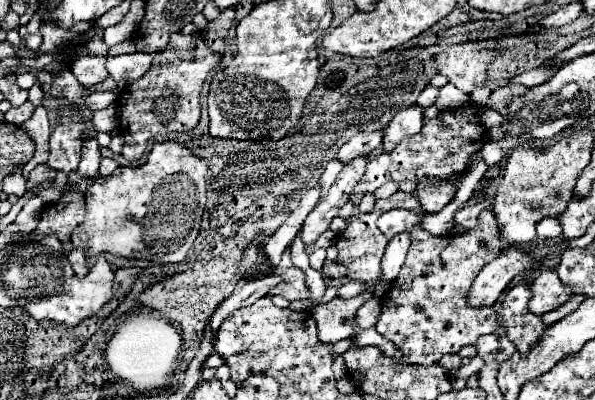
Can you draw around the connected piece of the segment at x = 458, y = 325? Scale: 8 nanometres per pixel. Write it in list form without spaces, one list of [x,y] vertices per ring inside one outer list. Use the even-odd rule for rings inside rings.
[[[389,210],[379,216],[379,230],[391,240],[399,232],[411,236],[411,246],[399,276],[389,284],[381,298],[381,316],[377,332],[391,340],[403,354],[405,362],[431,366],[443,354],[457,354],[463,346],[475,344],[479,336],[497,328],[497,312],[493,308],[471,308],[467,292],[479,270],[499,256],[501,240],[491,210],[479,214],[479,222],[465,234],[433,236],[421,228],[425,212]]]

